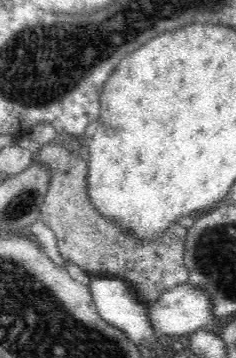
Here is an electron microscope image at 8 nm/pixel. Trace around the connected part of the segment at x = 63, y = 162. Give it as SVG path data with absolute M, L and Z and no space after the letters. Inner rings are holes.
M61 138L41 146L32 161L48 168L52 179L46 197L42 199L39 219L54 232L59 253L64 259L73 261L88 275L128 280L138 298L148 304L157 303L162 293L188 281L190 270L184 264L186 227L172 225L150 243L134 239L129 231L122 231L115 221L100 215L91 203L87 192L89 162L86 154L72 150Z

